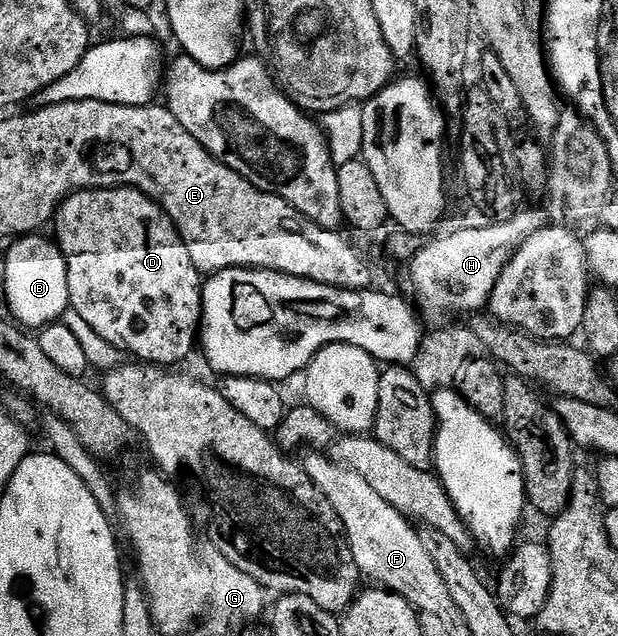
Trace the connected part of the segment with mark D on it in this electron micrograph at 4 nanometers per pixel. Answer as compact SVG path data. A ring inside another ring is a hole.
M95 187L84 191L75 191L66 196L58 205L52 220L53 238L56 240L62 256L66 262L68 275L69 308L80 313L85 321L104 339L108 344L117 347L127 356L141 361L146 365L157 365L163 369L173 368L173 363L189 357L196 351L196 340L200 335L200 322L202 320L202 284L204 276L202 272L192 265L192 257L188 257L188 249L180 237L180 233L174 227L166 212L159 203L147 197L142 191L134 187Z

